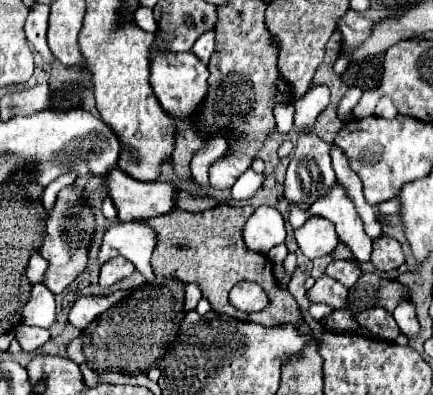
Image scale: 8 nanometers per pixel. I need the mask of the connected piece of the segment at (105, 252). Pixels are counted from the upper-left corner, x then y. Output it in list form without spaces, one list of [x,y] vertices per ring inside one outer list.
[[[118,221],[104,233],[100,249],[100,265],[110,257],[122,255],[144,274],[146,284],[154,283],[155,275],[150,267],[150,255],[156,245],[156,229],[146,221]]]

